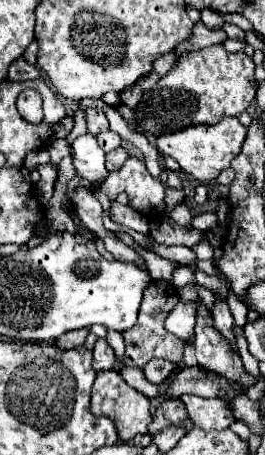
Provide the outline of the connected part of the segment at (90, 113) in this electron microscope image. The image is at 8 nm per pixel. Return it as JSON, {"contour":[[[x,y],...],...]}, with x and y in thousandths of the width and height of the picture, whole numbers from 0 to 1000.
{"contour":[[[325,240],[325,270],[332,270],[332,288],[347,297],[408,288],[408,262],[385,240]]]}

